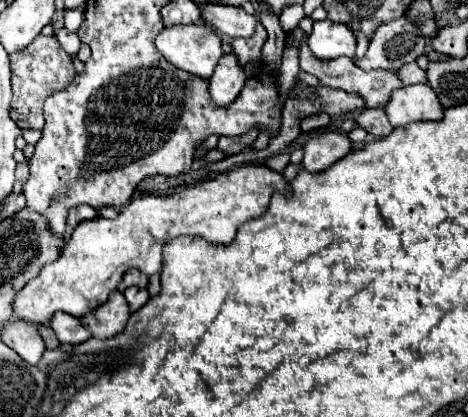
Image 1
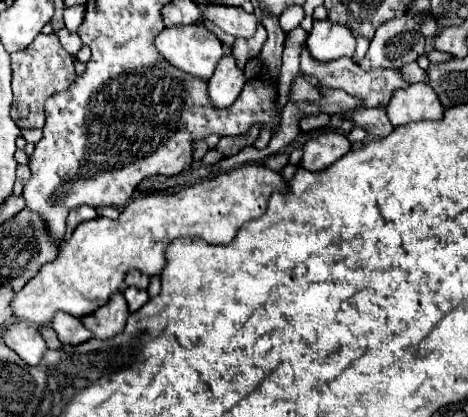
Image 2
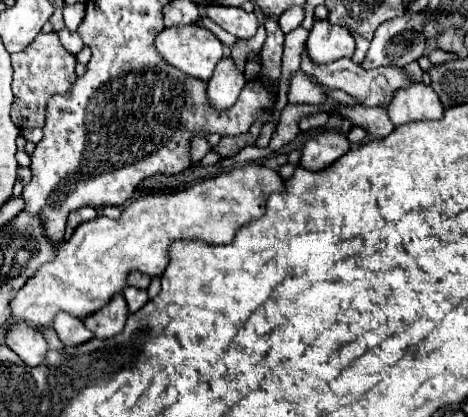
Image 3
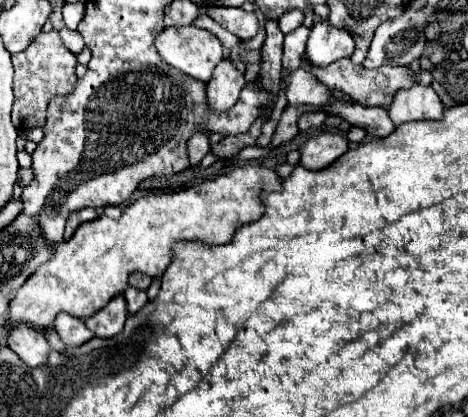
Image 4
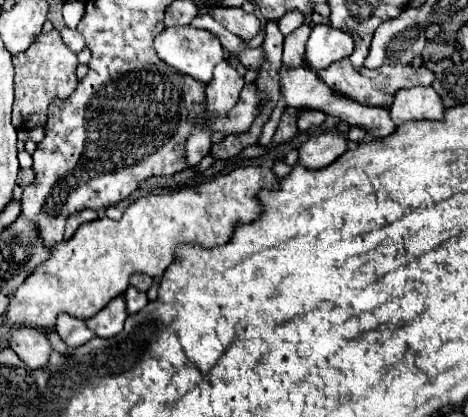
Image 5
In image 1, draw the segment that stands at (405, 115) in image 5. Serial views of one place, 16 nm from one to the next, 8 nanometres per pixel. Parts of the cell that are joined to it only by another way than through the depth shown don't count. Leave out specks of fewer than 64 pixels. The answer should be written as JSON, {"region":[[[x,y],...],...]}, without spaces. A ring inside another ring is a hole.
{"region":[[[414,84],[392,92],[392,100],[384,110],[394,128],[404,128],[410,122],[442,120],[444,116],[444,110],[428,84]]]}

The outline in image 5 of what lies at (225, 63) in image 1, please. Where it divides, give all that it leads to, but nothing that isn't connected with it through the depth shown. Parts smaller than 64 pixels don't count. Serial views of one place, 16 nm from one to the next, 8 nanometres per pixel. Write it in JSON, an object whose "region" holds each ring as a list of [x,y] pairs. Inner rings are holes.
{"region":[[[222,60],[214,68],[214,78],[206,84],[208,114],[226,114],[238,102],[242,88],[244,76],[228,60]]]}

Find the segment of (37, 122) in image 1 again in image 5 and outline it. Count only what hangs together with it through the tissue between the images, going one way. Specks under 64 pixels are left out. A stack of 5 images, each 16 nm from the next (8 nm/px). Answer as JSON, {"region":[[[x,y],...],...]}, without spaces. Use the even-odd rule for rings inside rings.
{"region":[[[58,30],[42,32],[30,44],[26,52],[12,56],[14,64],[14,110],[12,124],[18,130],[32,130],[36,126],[46,124],[46,110],[54,98],[68,98],[76,88],[76,66],[78,58],[72,50],[68,50],[58,34]]]}

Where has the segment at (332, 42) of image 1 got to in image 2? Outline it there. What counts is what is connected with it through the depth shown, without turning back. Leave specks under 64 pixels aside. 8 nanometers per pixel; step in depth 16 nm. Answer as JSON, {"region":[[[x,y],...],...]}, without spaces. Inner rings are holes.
{"region":[[[330,20],[314,22],[314,28],[312,28],[306,44],[308,44],[312,56],[320,62],[336,60],[342,56],[352,58],[354,50],[356,50],[356,38],[352,36],[352,32],[346,26],[334,24]]]}

